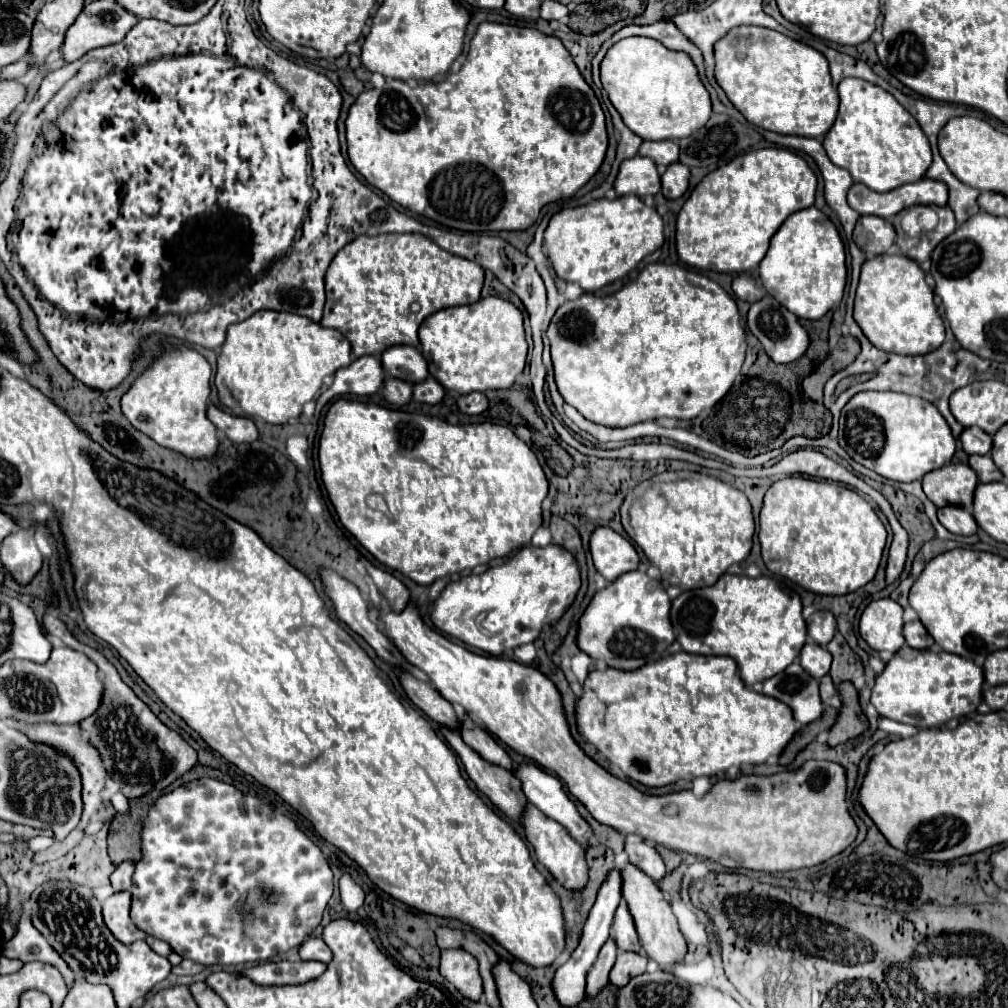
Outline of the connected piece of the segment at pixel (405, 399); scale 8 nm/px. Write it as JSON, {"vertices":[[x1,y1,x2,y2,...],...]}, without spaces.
{"vertices":[[387,379,383,387,383,395,393,405,407,405,413,395,413,387,407,381,401,379]]}

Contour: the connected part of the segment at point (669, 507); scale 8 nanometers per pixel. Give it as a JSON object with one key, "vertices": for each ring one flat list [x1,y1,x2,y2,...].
{"vertices":[[665,471,657,475,653,485,633,501,629,517,635,529,635,543,643,549,647,559,659,567,661,579,681,589,713,585,733,563,741,563,753,547,755,521,747,497,739,489,697,471]]}

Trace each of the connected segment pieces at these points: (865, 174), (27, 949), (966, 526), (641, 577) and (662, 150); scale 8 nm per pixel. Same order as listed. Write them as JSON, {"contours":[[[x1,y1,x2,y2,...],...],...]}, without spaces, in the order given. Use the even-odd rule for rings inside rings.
{"contours":[[[849,77,837,89,841,97,839,115,823,139,829,159,847,169,855,183,863,183,873,191,891,191,923,179,933,163,933,153,917,119,879,85]],[[21,910,19,923,17,923,17,935,5,945,3,955,9,959,21,959,23,963,47,961,58,968,67,983,73,981,73,971,69,969,61,955,47,943,47,939,33,927,31,917,24,910]],[[947,505,947,507,939,509,937,517,955,535,973,535,979,529,975,517,969,511,955,507,955,505]],[[643,571,623,573,609,587,595,593,591,605,579,621,577,645,591,659,605,661,607,667,623,671,639,669,661,659,661,649,665,653,675,641,669,611,671,599,667,597,661,579,653,579]],[[645,141,639,149,639,155,655,159,657,165,667,167,679,159,677,141]]]}

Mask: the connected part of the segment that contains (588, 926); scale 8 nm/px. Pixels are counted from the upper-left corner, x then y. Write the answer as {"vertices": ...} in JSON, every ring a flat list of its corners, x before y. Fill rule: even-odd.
{"vertices":[[613,869,609,873,607,881,603,883,603,887,599,889,599,895,597,895,597,901,595,901,593,909,589,911,589,919,585,923,583,937,581,937,577,949,571,953,569,961,555,971,553,993,555,993,555,999,559,1001,559,1005,563,1005,563,1007,575,1007,575,1005,579,1005,583,1001,583,997,585,997,585,977,587,977,587,971,593,967,599,949,609,939,613,915,615,915,615,909,617,909,619,901,621,901,621,871,619,869]]}

